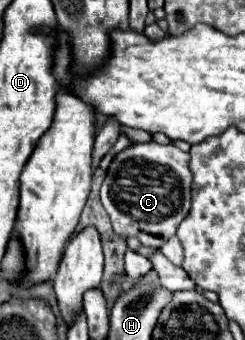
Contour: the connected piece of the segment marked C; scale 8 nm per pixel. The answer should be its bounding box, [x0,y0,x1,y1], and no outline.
[102,141,192,249]

